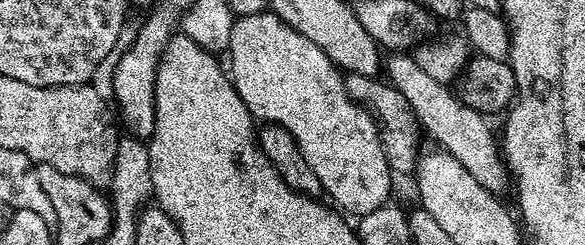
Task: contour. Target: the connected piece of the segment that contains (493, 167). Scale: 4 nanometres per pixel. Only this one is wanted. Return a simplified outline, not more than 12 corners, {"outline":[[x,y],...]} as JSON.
{"outline":[[398,51],[384,73],[435,146],[480,187],[511,188],[496,133]]}

